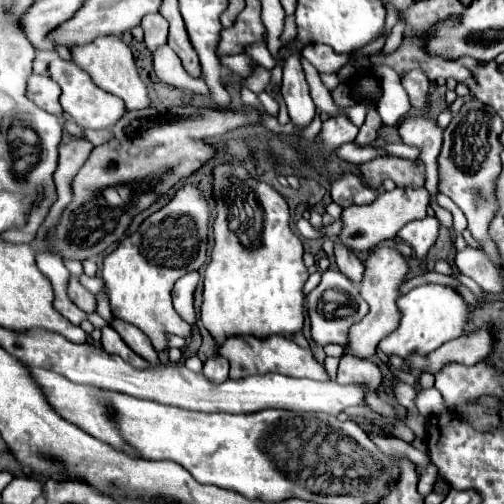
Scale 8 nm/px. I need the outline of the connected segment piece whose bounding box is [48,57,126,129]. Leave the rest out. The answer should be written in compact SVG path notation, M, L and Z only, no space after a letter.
M56 57L50 61L48 69L50 69L52 79L56 79L56 83L62 89L60 103L62 103L64 113L68 113L80 127L84 127L84 129L110 129L126 113L126 105L122 103L122 99L96 87L92 83L92 79L86 75L86 71L82 71L74 61L66 61L66 59Z

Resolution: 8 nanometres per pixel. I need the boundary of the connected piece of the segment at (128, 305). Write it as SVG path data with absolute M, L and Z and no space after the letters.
M186 183L160 211L146 217L134 235L122 239L120 245L104 257L102 279L112 315L144 331L156 351L166 349L168 335L192 337L192 325L174 311L170 291L182 275L200 271L202 265L208 263L208 221L210 207L206 197L196 185Z

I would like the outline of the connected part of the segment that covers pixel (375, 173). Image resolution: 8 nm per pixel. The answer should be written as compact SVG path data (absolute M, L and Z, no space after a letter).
M376 157L364 165L360 165L360 173L370 187L380 187L384 179L394 179L396 185L414 185L422 187L426 183L424 171L412 159L404 157Z

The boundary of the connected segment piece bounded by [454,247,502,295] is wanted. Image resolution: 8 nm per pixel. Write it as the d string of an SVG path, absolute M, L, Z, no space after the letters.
M466 247L466 249L458 251L454 263L456 263L456 269L460 269L460 273L474 279L490 295L502 293L500 271L496 271L496 267L492 267L492 263L488 263L488 257L482 255L478 249Z

